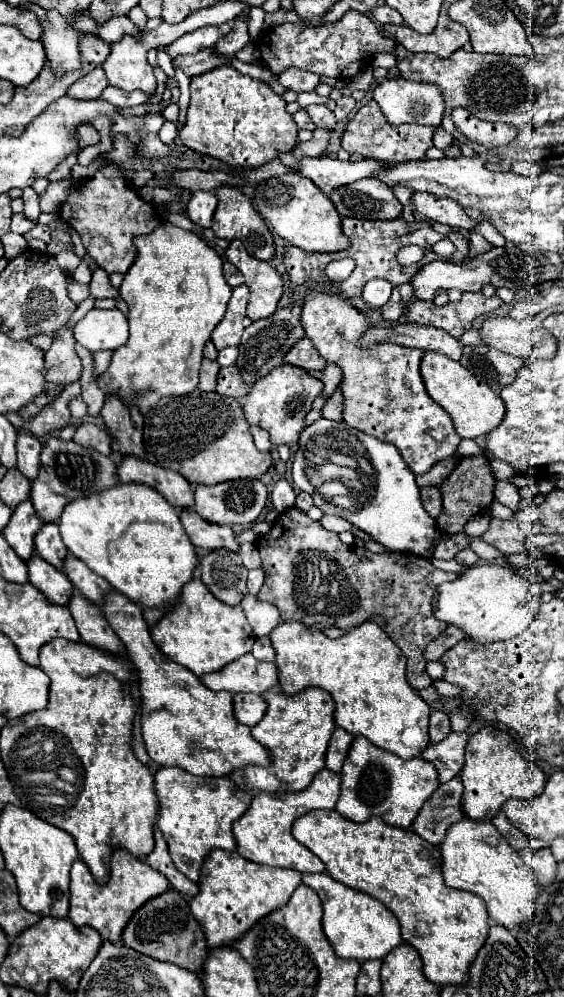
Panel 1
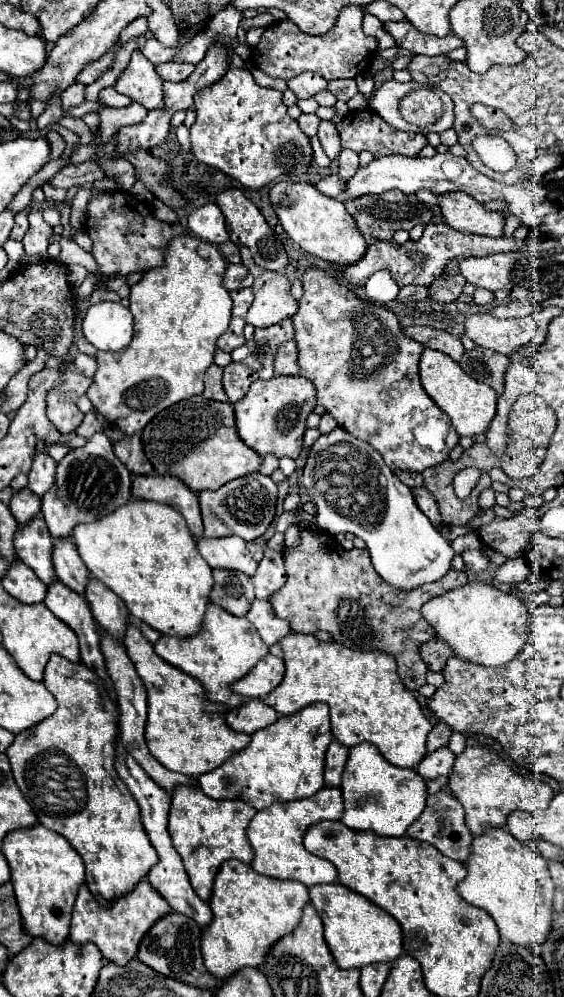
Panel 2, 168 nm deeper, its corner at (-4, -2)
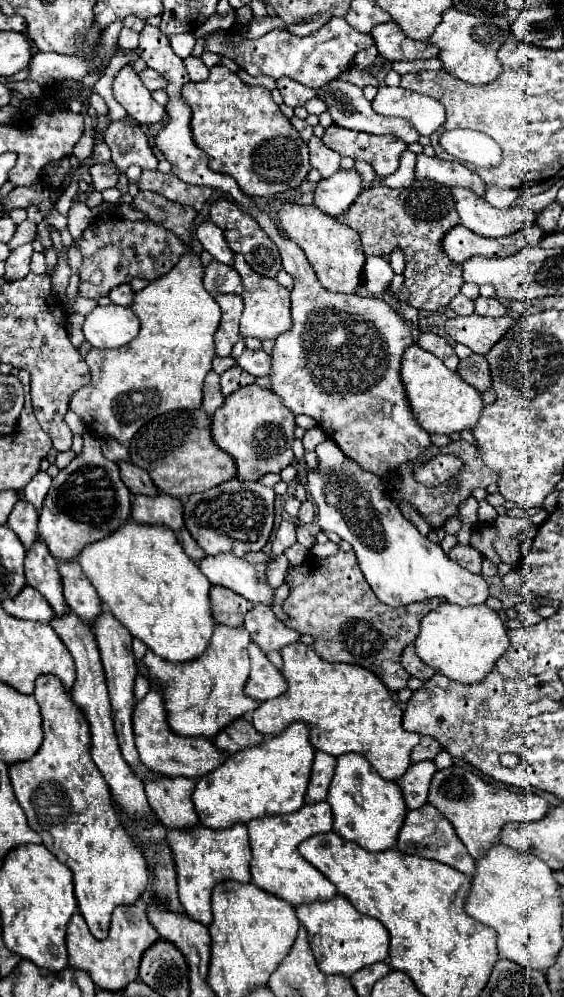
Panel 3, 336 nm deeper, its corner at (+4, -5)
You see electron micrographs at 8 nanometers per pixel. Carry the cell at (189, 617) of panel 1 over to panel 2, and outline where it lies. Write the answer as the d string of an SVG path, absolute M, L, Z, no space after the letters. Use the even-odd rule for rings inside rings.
M210 603L208 611L206 611L206 619L202 623L202 631L198 635L194 635L190 639L174 639L174 637L162 635L154 643L154 651L166 663L170 663L170 665L182 669L184 673L192 675L194 679L202 681L202 685L208 693L208 701L222 703L224 709L230 711L230 709L236 709L236 707L248 703L248 699L234 693L230 689L230 685L234 681L242 679L246 675L246 671L250 671L268 653L268 645L262 643L256 627L246 617L234 617L234 615L226 613L222 607Z

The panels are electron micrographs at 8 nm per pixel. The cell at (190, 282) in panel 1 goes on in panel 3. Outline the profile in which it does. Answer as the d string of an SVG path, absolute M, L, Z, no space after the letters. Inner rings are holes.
M192 252L184 254L180 262L162 278L152 280L146 288L134 294L132 312L140 320L138 336L128 344L128 348L118 350L90 350L86 354L86 364L90 366L92 380L88 386L74 394L70 408L82 416L84 424L96 436L110 436L120 444L128 444L136 430L148 422L150 418L170 412L170 410L194 410L200 408L202 402L202 382L206 374L212 370L214 358L214 332L220 324L220 306L206 292L204 284L204 264Z

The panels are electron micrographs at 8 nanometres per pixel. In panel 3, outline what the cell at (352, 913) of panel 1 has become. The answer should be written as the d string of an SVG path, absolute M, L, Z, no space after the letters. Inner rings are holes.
M336 894L330 900L316 900L310 904L300 904L296 916L308 930L310 948L324 974L344 974L352 976L364 966L388 960L388 930L376 918L360 914L350 900Z

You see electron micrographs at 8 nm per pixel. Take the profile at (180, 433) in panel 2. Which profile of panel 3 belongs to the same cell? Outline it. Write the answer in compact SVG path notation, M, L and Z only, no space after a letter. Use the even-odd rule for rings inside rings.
M174 410L152 418L130 440L130 462L148 470L156 488L168 496L206 492L236 476L234 458L212 440L212 418L204 410Z

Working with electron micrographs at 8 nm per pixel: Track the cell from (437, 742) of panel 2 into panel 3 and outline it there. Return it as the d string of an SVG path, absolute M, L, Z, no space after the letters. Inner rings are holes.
M422 736L420 744L412 750L412 762L422 762L422 760L434 760L436 754L440 752L440 742L432 736Z

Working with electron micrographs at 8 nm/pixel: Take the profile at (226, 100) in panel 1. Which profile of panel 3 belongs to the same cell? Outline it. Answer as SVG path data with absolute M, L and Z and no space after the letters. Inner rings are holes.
M220 64L210 68L208 80L184 84L182 98L192 108L192 138L198 144L198 148L202 148L208 154L210 170L232 176L246 196L274 196L290 188L298 188L300 182L306 178L310 170L308 146L294 130L290 120L280 112L278 104L274 104L266 88L244 84L236 74L228 72L228 68Z

